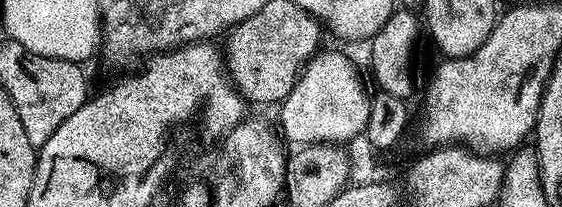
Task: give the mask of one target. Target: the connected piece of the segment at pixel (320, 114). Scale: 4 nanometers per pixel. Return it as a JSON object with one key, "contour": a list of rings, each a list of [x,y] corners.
{"contour":[[[317,53],[300,72],[290,96],[279,107],[284,120],[285,137],[289,143],[348,144],[351,138],[360,138],[370,116],[369,91],[364,91],[364,82],[356,66],[344,54]]]}

